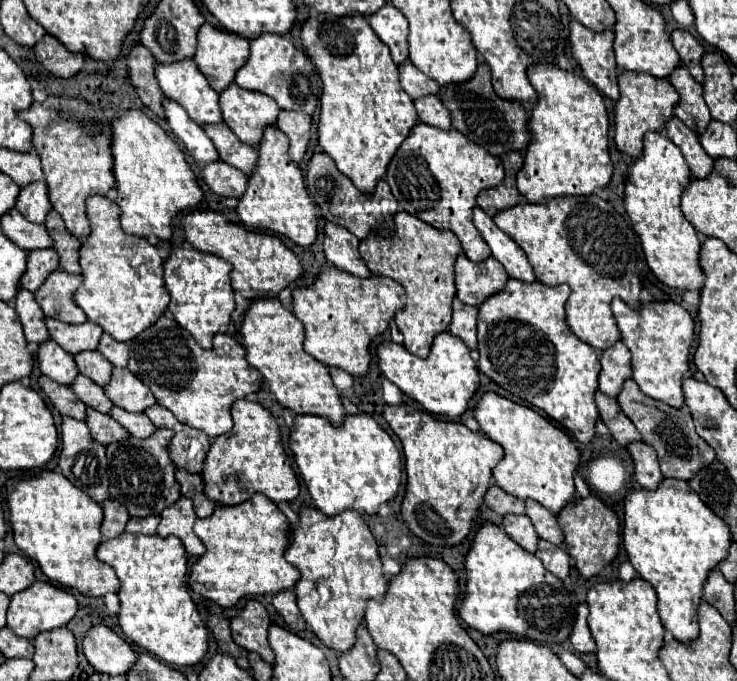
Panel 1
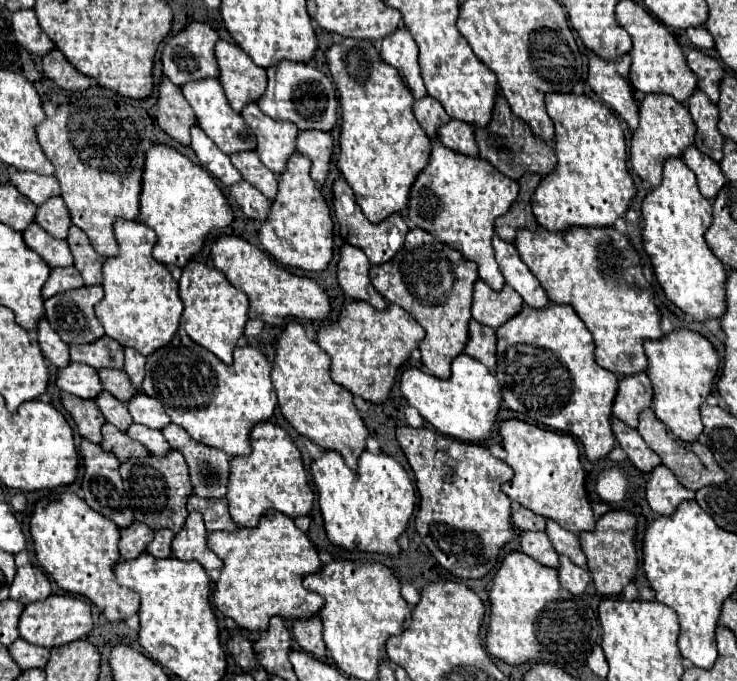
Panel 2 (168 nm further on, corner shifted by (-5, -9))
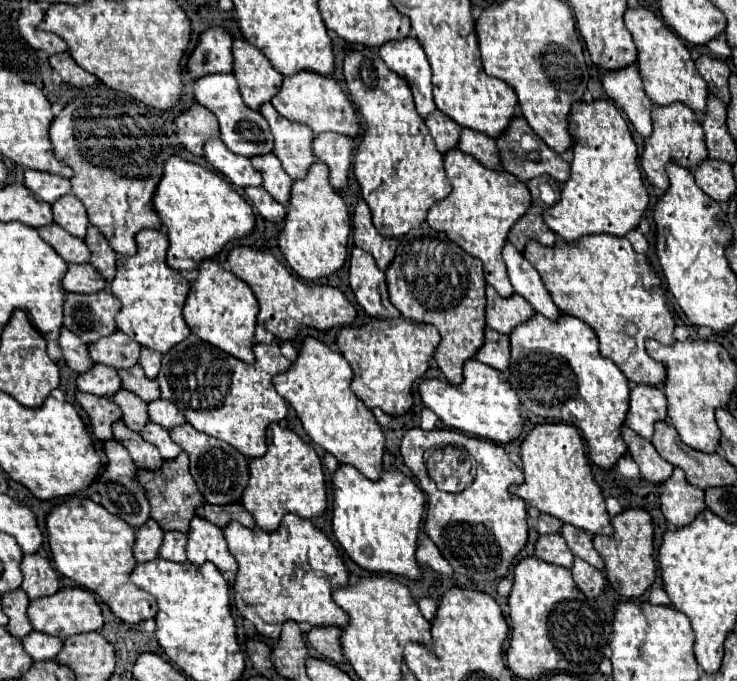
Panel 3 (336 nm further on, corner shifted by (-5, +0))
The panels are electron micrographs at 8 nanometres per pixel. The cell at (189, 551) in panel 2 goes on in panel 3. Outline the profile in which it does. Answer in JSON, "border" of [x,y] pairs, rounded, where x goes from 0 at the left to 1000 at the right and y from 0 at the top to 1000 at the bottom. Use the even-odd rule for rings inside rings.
{"border":[[[265,759],[259,765],[259,777],[256,777],[254,791],[256,791],[254,821],[262,830],[275,830],[275,827],[286,824],[286,827],[292,827],[292,833],[300,841],[305,841],[305,838],[319,841],[322,838],[322,824],[311,812],[305,786],[294,771],[289,771],[273,759]]]}

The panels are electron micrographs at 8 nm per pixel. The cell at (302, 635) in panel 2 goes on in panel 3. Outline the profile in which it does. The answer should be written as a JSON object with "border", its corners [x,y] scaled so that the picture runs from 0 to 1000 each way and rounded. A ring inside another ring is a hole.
{"border":[[[427,921],[417,930],[419,947],[436,959],[441,968],[455,974],[468,974],[468,962],[463,959],[463,924],[460,921]]]}

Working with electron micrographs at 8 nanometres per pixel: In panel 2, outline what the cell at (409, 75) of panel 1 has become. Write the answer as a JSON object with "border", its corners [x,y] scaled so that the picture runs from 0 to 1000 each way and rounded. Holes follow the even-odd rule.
{"border":[[[574,141],[571,147],[563,147],[560,164],[563,164],[563,173],[569,176],[569,182],[574,185],[574,191],[582,200],[588,200],[593,194],[593,188],[609,176],[609,170],[604,167],[604,159],[598,156],[598,150],[593,150],[585,141]]]}

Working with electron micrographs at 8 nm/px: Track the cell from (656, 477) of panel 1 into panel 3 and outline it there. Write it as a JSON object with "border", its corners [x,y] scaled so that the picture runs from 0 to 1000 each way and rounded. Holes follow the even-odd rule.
{"border":[[[916,686],[913,700],[905,703],[900,712],[894,712],[894,718],[897,718],[894,727],[897,750],[913,774],[935,771],[935,765],[940,765],[946,753],[959,747],[957,721],[935,712],[929,695],[924,695],[921,686]]]}

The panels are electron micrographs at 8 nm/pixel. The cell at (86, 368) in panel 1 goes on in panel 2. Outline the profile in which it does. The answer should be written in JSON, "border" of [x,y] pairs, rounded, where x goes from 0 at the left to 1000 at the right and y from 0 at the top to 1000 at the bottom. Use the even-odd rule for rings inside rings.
{"border":[[[134,543],[132,549],[134,549],[134,555],[137,555],[140,570],[142,570],[145,576],[151,576],[151,579],[153,579],[159,587],[164,587],[164,590],[175,587],[175,584],[189,573],[189,570],[183,570],[183,567],[175,561],[175,555],[170,552],[167,543]]]}

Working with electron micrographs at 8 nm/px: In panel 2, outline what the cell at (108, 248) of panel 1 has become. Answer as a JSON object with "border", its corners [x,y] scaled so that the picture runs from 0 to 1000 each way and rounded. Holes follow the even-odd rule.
{"border":[[[159,320],[153,335],[156,335],[161,373],[153,376],[153,379],[145,379],[140,385],[140,426],[142,426],[142,435],[129,449],[129,461],[132,461],[137,479],[142,482],[142,490],[148,496],[156,496],[164,508],[178,508],[178,511],[189,514],[194,523],[202,523],[208,514],[224,508],[243,482],[243,467],[246,467],[246,458],[248,458],[248,446],[246,446],[243,432],[240,432],[240,414],[235,411],[227,391],[213,385],[205,376],[205,364],[208,364],[213,349],[210,349],[210,344],[202,332],[197,332],[186,323]]]}

